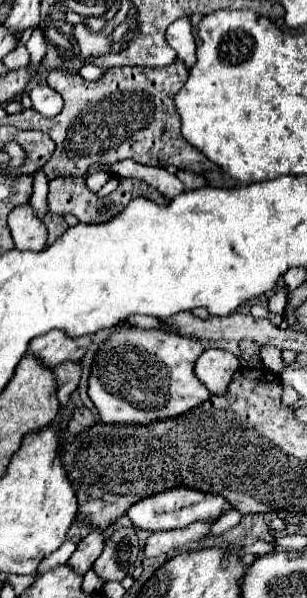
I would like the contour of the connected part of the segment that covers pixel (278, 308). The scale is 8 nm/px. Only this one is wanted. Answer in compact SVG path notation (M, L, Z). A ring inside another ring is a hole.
M283 288L283 290L277 290L271 298L269 298L269 312L271 314L283 314L283 308L285 308L285 304L287 304L287 290Z

